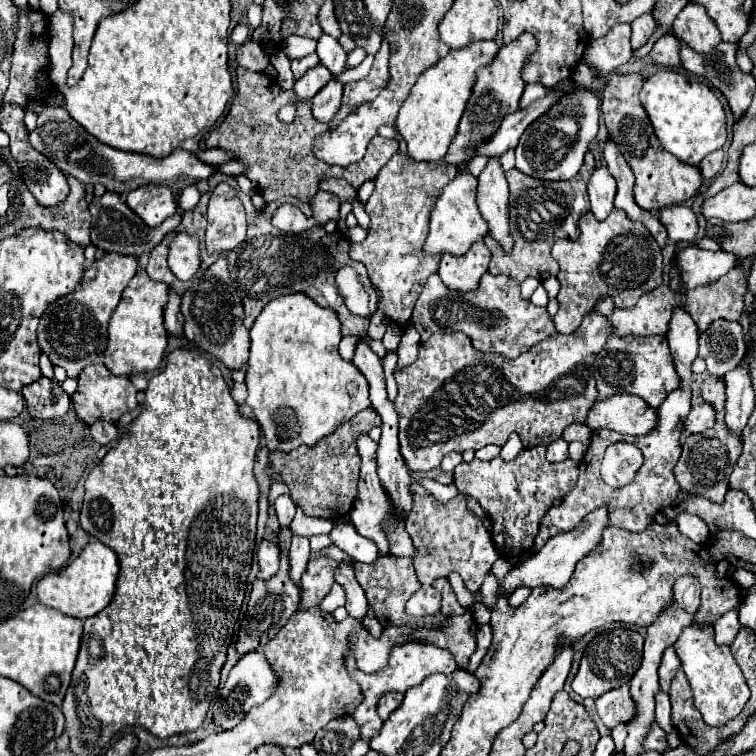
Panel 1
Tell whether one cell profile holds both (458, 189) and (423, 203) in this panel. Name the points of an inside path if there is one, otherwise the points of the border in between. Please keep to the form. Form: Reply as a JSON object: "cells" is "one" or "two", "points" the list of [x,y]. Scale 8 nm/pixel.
{"cells":"two","points":[[428,231],[428,223],[430,223],[431,212],[437,203],[437,198],[443,192],[443,188],[448,186],[449,182],[452,182],[458,173]]}

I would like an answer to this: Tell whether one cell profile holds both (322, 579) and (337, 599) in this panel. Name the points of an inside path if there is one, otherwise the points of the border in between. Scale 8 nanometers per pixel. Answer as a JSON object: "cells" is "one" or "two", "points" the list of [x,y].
{"cells":"two","points":[[319,607],[319,604],[321,604],[323,598],[327,596],[328,591],[331,591],[331,588],[334,586],[334,583],[336,583]]}

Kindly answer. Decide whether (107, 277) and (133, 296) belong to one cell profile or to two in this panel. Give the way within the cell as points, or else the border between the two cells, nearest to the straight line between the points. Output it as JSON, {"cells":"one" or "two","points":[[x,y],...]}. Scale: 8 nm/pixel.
{"cells":"two","points":[[101,362],[102,357],[104,357],[104,351],[107,349],[107,328],[111,316],[117,309],[125,288],[127,288],[133,276],[139,271]]}

